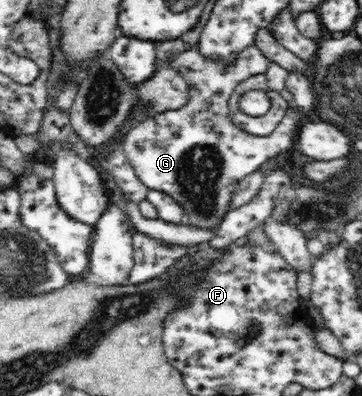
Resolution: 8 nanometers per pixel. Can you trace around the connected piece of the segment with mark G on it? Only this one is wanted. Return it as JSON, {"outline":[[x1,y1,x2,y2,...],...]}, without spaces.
{"outline":[[257,47,252,50,241,50,233,65,208,61,194,48,178,53,161,64,161,66,170,67,186,81,187,101,177,109,163,111,155,117,136,123,124,135,122,149,129,164,136,171,137,178,149,190,165,192,184,209,186,217,181,220,181,223,191,224,192,228,199,229,217,227,229,212,239,183,245,177,256,173,265,161,294,147,298,130,304,121,302,113,295,106,287,108,281,123,270,136,265,137,257,137,254,134,245,133,242,129,237,129,237,126,233,127,233,122,228,118,228,101,237,84,253,74,263,74,269,62,273,61,263,55,263,52]]}

